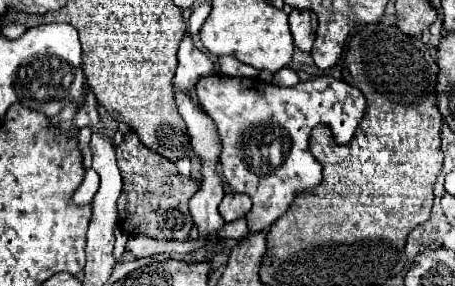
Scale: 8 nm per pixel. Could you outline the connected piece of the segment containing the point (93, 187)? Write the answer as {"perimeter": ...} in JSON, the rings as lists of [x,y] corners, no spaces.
{"perimeter":[[[85,168],[85,178],[83,178],[83,182],[79,184],[79,188],[75,190],[73,202],[75,202],[77,206],[87,206],[87,204],[91,204],[91,200],[93,200],[93,196],[95,196],[97,188],[99,188],[99,176],[97,176],[97,172],[95,172],[93,168]]]}

